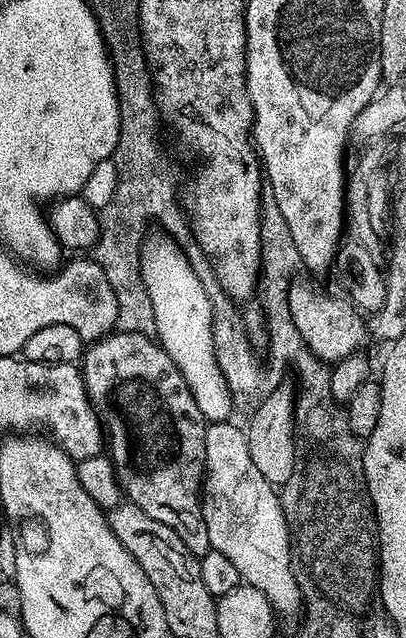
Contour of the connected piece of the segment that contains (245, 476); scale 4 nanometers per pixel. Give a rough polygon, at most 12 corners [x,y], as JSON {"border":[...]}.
{"border":[[208,423],[202,506],[210,548],[301,614],[277,488],[247,434]]}

